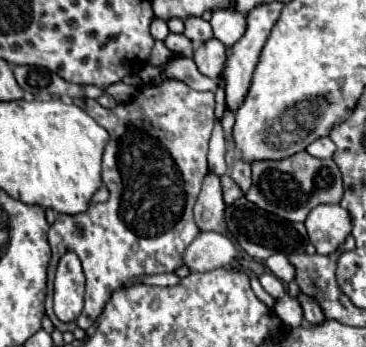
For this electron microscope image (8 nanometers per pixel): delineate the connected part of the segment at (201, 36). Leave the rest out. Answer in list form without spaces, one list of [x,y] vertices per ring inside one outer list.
[[[187,18],[185,20],[185,32],[183,32],[191,42],[199,44],[199,42],[207,42],[213,38],[211,26],[207,20],[203,18]]]

